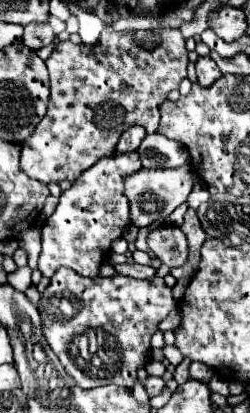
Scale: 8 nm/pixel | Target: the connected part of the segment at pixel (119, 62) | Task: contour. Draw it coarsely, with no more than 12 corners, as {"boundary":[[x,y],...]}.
{"boundary":[[179,28],[59,42],[21,170],[77,180],[187,76]]}

